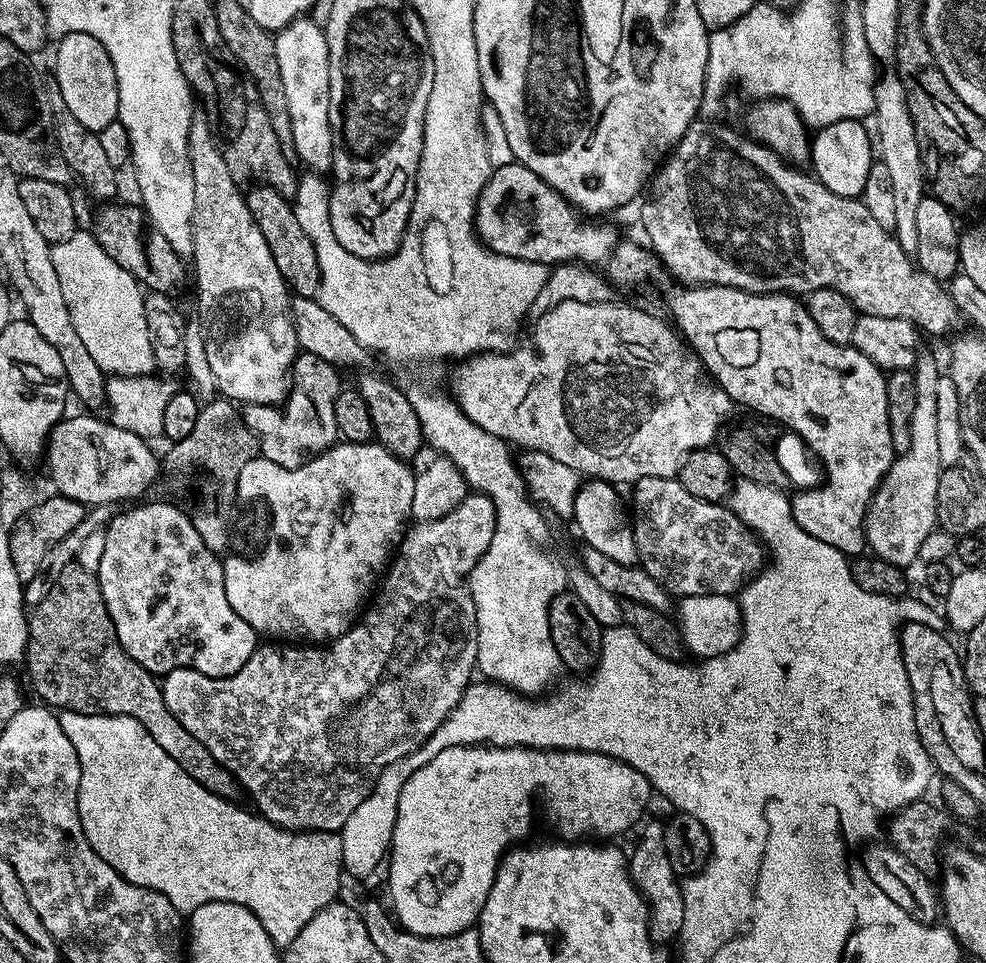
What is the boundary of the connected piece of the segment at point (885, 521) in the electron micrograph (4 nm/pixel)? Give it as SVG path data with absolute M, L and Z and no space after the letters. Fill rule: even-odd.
M924 354L917 355L914 375L918 390L918 402L914 406L910 446L904 453L893 459L890 470L882 478L875 494L872 495L872 500L868 504L868 513L864 516L864 539L871 555L875 556L877 560L890 562L901 570L907 569L907 564L917 563L919 554L923 550L923 543L933 535L934 529L937 527L938 478L942 469L938 458L938 421L934 407L934 389L938 387L938 378L941 374L942 368L936 365L934 357L924 356Z

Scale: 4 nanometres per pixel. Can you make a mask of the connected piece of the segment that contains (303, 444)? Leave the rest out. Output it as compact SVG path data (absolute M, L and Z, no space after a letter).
M301 351L292 363L290 387L282 406L243 405L242 415L246 426L256 436L259 455L283 468L297 468L305 458L325 452L337 443L334 402L342 387L339 374L337 365L318 358L318 354Z

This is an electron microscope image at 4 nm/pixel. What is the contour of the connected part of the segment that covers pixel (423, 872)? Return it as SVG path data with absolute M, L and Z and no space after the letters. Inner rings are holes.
M460 746L443 748L430 762L426 762L421 768L416 768L406 778L406 782L400 787L400 793L396 799L396 821L392 831L392 847L386 860L388 868L388 896L392 899L392 908L395 919L400 927L408 932L413 932L417 938L430 936L453 936L455 932L471 929L480 919L480 911L488 897L490 886L496 877L496 869L500 866L500 857L513 847L517 842L523 841L532 824L532 816L528 813L528 799L535 797L536 791L532 789L532 776L466 776L466 764L460 758Z

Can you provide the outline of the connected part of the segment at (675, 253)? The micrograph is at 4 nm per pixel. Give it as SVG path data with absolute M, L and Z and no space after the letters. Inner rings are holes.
M697 118L690 125L666 163L651 177L646 192L648 201L640 212L651 251L667 271L669 268L681 280L681 285L717 284L743 292L785 294L833 288L850 298L857 313L909 320L932 336L957 331L962 313L952 301L951 291L941 281L920 271L915 259L902 250L887 227L880 225L879 218L863 204L863 199L842 197L827 183L819 184L808 176L800 176L799 167L789 164L772 149L716 123L720 122ZM768 180L796 180L796 184L790 185L788 192L779 192Z

